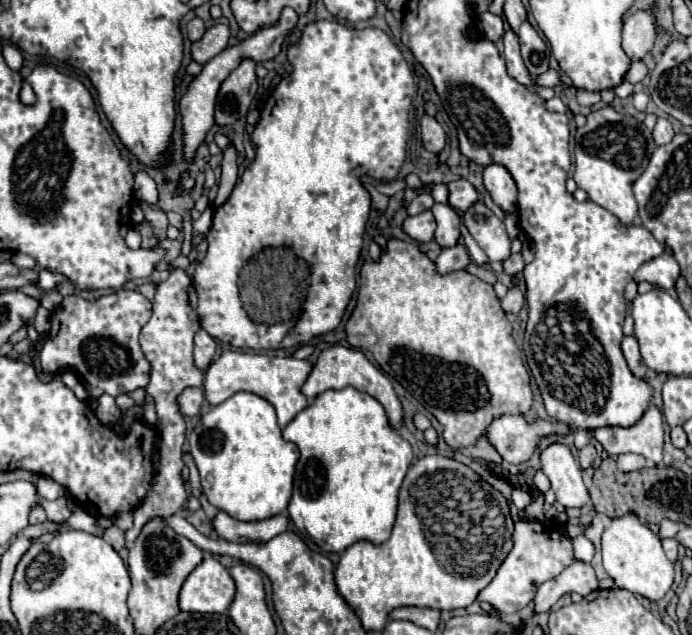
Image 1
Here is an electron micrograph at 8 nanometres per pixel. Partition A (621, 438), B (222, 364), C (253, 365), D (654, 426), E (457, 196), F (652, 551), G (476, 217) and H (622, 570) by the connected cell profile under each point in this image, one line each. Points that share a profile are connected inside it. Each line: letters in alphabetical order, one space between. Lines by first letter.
A D
B C
E
F H
G

